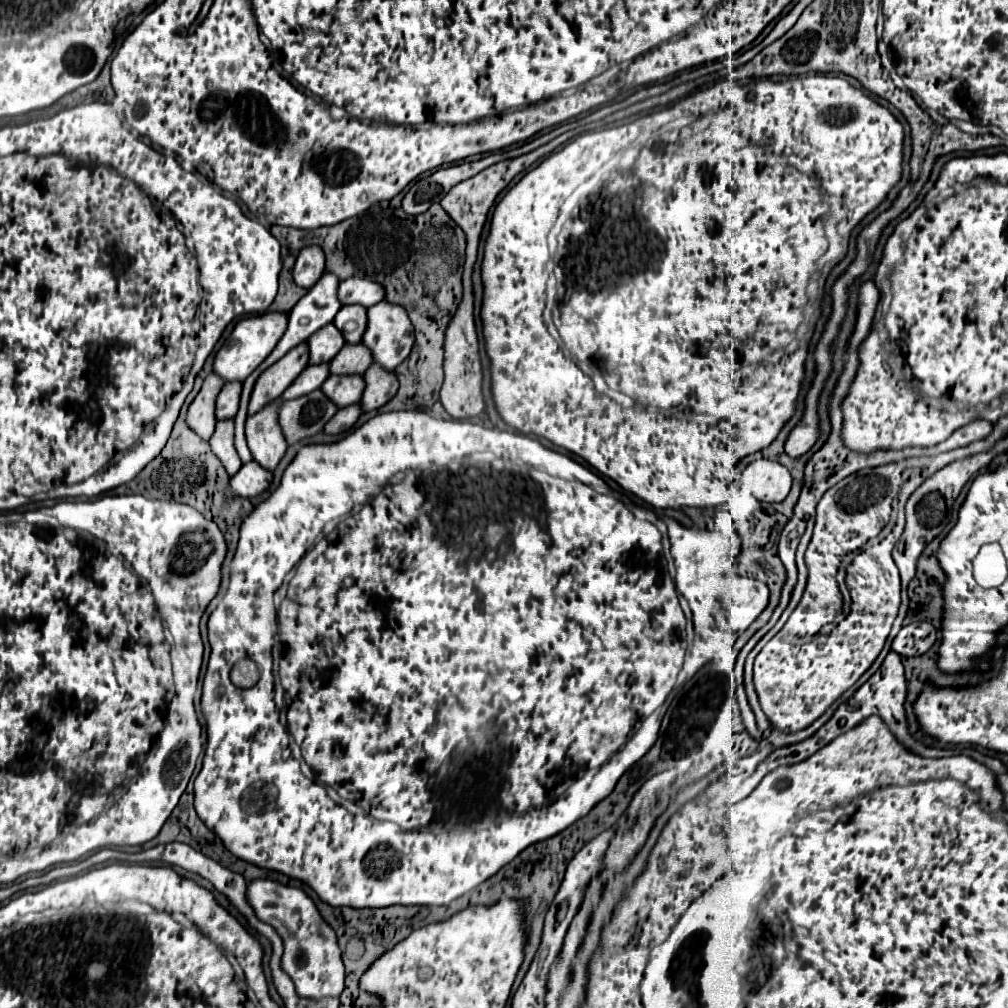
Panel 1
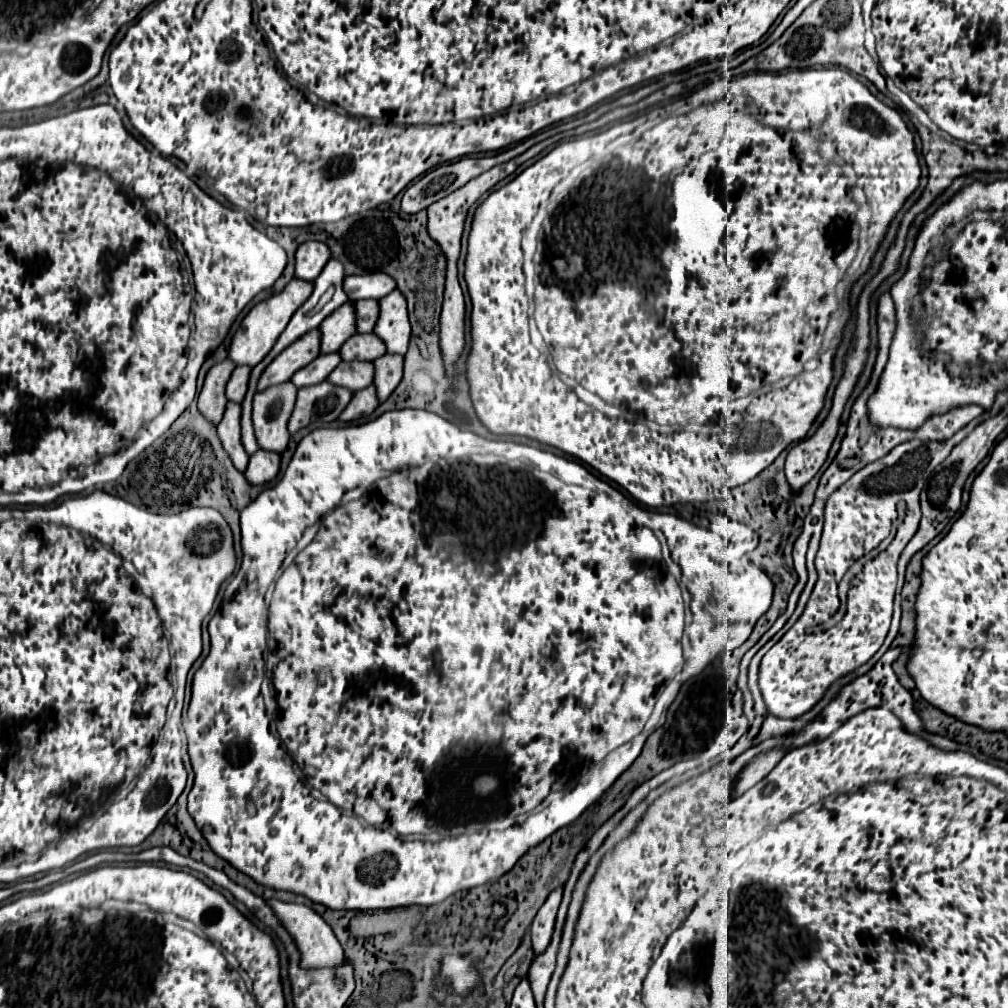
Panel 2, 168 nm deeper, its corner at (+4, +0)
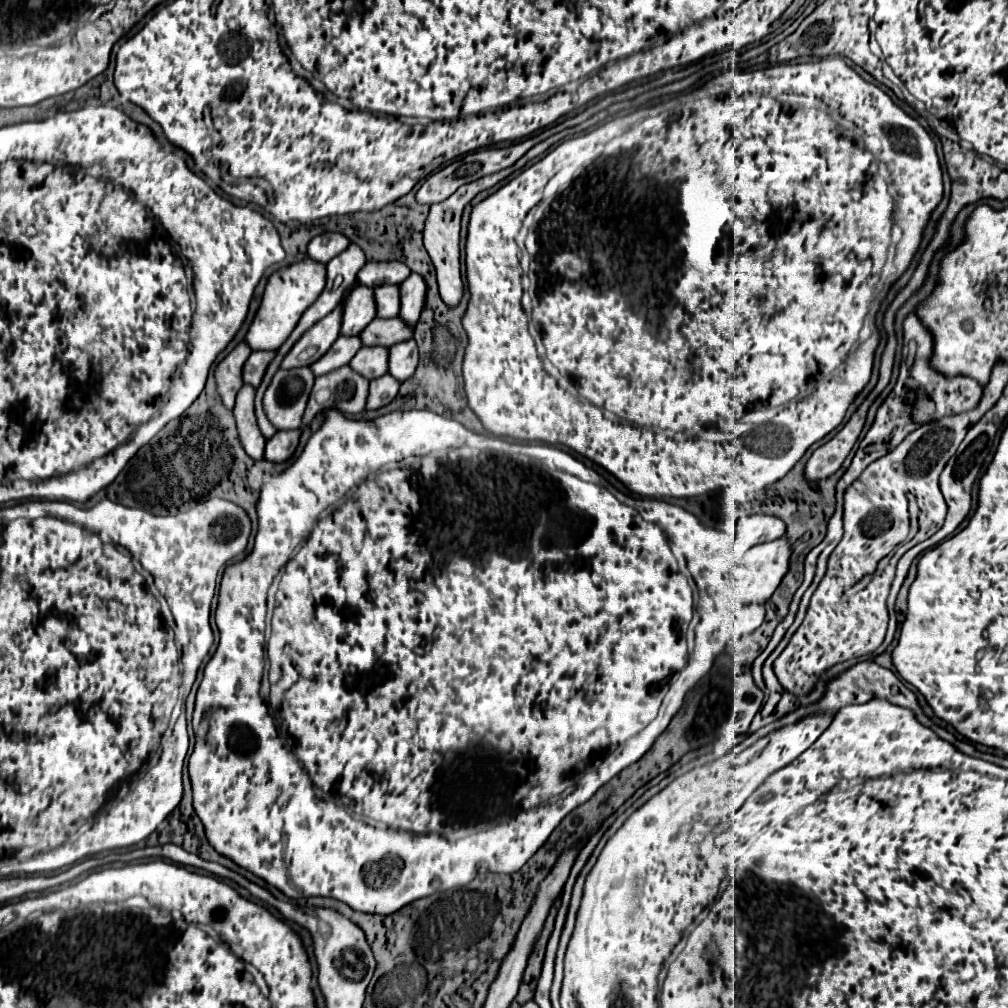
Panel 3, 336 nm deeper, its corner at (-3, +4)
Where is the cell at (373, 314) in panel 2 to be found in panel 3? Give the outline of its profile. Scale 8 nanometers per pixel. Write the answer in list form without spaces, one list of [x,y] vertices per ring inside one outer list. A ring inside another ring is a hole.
[[[380,286],[374,290],[376,298],[376,316],[378,318],[396,318],[400,310],[398,286]]]

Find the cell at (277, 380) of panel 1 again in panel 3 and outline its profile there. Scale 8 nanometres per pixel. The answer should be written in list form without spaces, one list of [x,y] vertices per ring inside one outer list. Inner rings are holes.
[[[338,306],[334,312],[330,312],[326,318],[322,318],[320,322],[316,322],[294,346],[292,350],[286,354],[286,358],[282,360],[280,368],[290,370],[290,368],[300,368],[300,366],[310,366],[314,364],[320,356],[324,356],[328,352],[328,348],[336,342],[336,338],[340,336],[340,310],[342,306]]]

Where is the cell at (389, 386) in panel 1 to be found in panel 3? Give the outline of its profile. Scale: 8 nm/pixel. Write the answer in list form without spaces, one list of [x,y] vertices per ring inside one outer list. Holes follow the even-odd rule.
[[[414,338],[406,340],[406,342],[400,342],[396,346],[390,348],[390,358],[388,358],[388,364],[390,364],[390,374],[398,380],[398,382],[404,382],[408,380],[414,370],[416,370],[416,342]]]

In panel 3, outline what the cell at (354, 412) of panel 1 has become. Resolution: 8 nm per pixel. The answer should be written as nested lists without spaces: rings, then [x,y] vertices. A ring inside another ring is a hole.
[[[384,374],[376,380],[372,380],[366,410],[378,410],[378,408],[390,404],[394,400],[394,396],[398,394],[398,388],[400,388],[398,380],[394,380],[390,374]]]

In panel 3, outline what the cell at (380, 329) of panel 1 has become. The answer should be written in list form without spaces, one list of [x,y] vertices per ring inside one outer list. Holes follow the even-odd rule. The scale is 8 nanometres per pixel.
[[[410,274],[404,284],[400,284],[400,318],[404,318],[404,324],[410,324],[410,328],[416,326],[420,310],[424,306],[426,296],[426,282],[418,274]]]

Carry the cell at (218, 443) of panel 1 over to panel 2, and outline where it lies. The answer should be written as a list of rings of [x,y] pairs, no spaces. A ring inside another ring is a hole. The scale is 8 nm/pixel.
[[[229,402],[223,420],[217,426],[223,448],[229,452],[233,464],[243,472],[249,464],[249,456],[241,444],[241,404]]]

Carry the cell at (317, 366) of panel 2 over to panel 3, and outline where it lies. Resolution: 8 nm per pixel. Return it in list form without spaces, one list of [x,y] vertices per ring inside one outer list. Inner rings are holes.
[[[340,336],[340,338],[332,344],[332,348],[330,348],[320,360],[316,360],[316,362],[310,366],[310,370],[314,372],[314,376],[328,374],[328,372],[332,372],[332,370],[336,370],[336,368],[346,366],[346,364],[354,358],[354,354],[356,354],[358,350],[360,350],[360,338],[358,338],[358,336],[350,336],[350,338]]]

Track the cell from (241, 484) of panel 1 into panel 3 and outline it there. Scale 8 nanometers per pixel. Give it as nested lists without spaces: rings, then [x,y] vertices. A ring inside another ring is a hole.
[[[280,430],[276,432],[268,442],[266,442],[266,452],[264,452],[264,460],[280,464],[286,462],[300,440],[300,430]]]

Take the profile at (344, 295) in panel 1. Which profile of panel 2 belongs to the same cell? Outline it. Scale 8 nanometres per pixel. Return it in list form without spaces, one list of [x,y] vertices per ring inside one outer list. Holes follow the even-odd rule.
[[[373,272],[373,274],[361,274],[361,276],[347,276],[343,282],[345,294],[357,302],[363,298],[375,298],[381,300],[389,292],[397,288],[395,280],[383,272]]]

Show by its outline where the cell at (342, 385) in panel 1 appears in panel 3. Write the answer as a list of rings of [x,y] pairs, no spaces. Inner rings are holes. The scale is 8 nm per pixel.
[[[382,346],[360,348],[352,358],[350,368],[368,380],[384,376],[388,372],[388,348]]]

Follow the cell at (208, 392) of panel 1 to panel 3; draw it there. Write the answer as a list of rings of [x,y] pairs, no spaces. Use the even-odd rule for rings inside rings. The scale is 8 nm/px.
[[[240,342],[218,366],[214,372],[216,378],[216,390],[220,392],[220,398],[224,400],[224,406],[228,410],[234,408],[234,398],[238,390],[244,386],[242,382],[242,366],[248,360],[252,350],[248,348],[246,342]]]

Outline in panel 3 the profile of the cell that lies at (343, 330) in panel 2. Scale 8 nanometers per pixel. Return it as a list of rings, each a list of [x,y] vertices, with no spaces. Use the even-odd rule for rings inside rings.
[[[362,284],[354,286],[346,296],[346,300],[342,302],[340,334],[358,336],[374,318],[376,318],[376,304],[374,304],[372,288]]]

